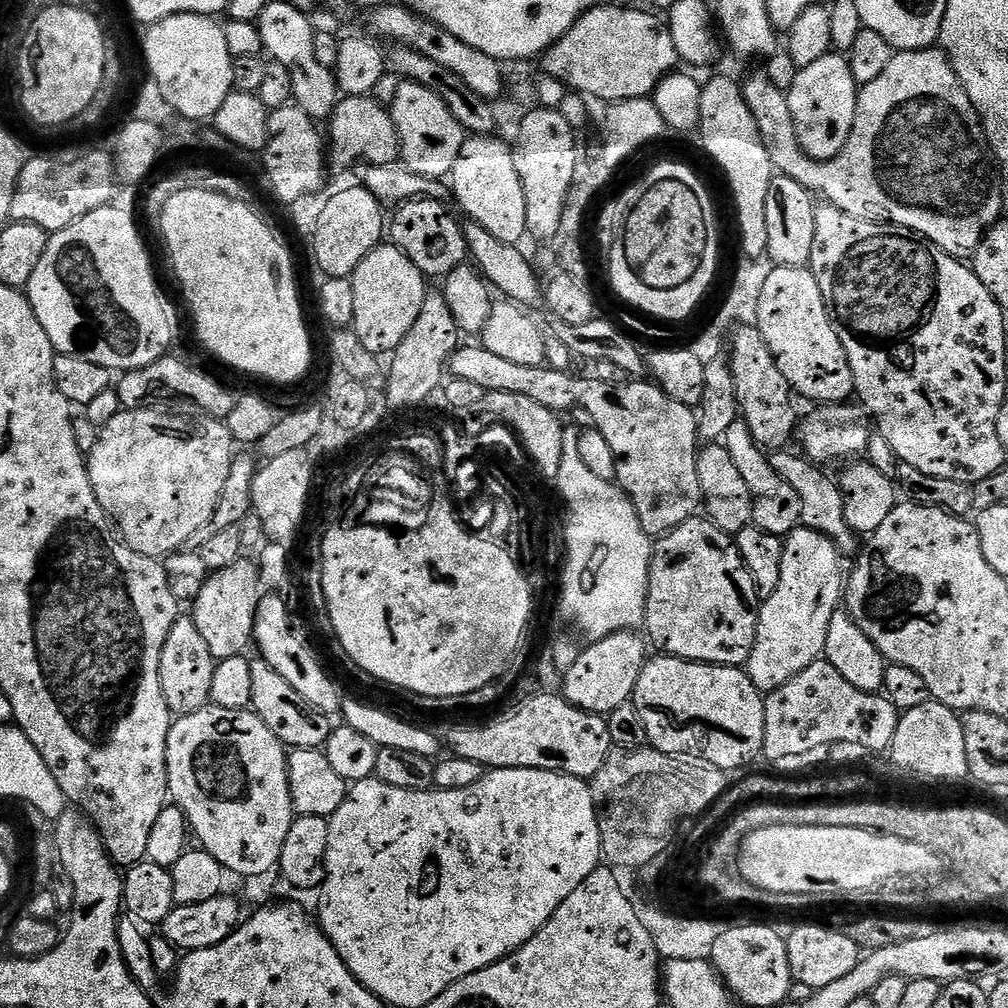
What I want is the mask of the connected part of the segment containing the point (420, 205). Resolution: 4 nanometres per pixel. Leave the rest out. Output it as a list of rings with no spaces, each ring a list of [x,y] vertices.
[[[421,198],[406,200],[390,216],[390,240],[425,277],[443,278],[448,276],[458,265],[469,259],[468,243],[464,237],[461,221],[456,221],[448,213],[447,203]]]

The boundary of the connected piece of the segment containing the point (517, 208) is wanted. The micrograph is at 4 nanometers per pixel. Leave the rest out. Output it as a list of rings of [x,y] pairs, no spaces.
[[[475,134],[465,139],[458,162],[454,162],[450,173],[450,192],[471,223],[494,234],[498,242],[519,245],[528,231],[526,194],[522,194],[522,178],[518,178],[518,170],[514,170],[511,147],[496,139],[495,135]]]

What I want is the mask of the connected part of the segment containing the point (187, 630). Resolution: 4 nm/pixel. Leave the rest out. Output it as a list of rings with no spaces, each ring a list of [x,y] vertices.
[[[181,615],[174,622],[170,634],[166,634],[166,646],[162,646],[162,662],[158,666],[162,698],[166,698],[166,706],[172,711],[173,717],[194,714],[209,707],[212,699],[210,685],[214,682],[217,663],[210,654],[210,646],[206,646],[206,638],[202,638],[202,633],[191,615]]]

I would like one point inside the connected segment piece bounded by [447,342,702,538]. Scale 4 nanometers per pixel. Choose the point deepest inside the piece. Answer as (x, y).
(654, 438)

